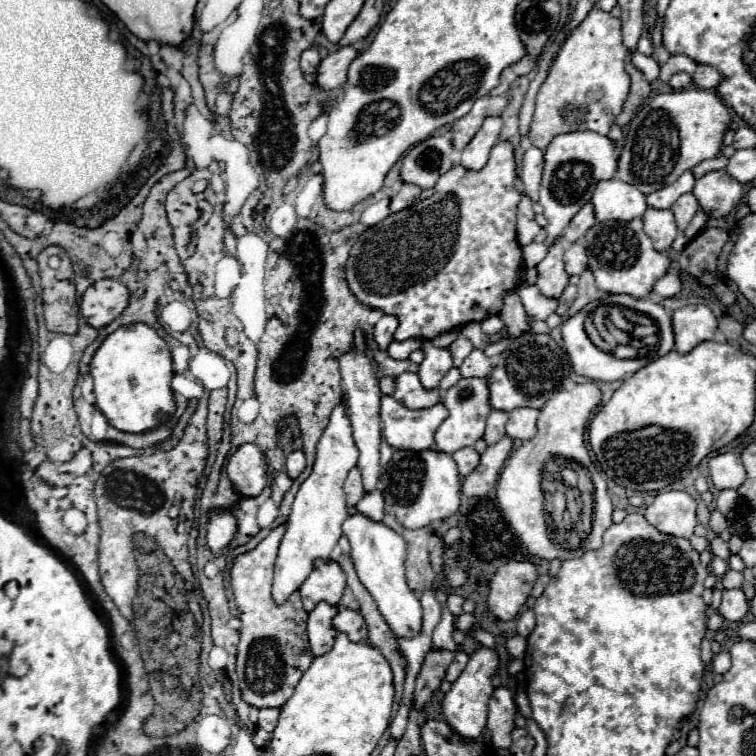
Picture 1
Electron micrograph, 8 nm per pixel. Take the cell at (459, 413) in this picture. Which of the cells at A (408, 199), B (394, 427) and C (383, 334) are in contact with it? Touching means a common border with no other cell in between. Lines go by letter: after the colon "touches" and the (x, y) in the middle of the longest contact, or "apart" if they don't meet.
A: apart
B: touches (441, 422)
C: apart

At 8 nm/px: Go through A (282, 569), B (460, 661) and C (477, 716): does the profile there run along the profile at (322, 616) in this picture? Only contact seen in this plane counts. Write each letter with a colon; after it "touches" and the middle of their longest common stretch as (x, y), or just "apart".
A: apart
B: apart
C: apart

